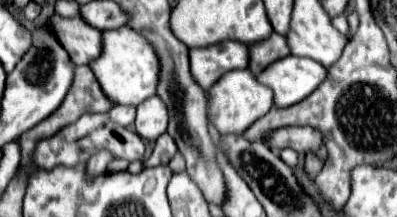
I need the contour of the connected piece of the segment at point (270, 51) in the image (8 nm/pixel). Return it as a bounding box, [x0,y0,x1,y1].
[248,32,290,74]

